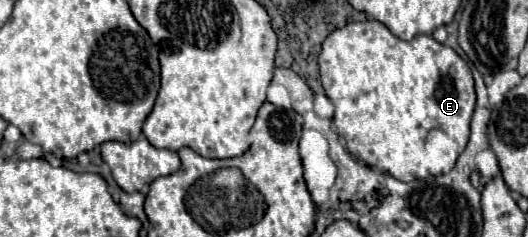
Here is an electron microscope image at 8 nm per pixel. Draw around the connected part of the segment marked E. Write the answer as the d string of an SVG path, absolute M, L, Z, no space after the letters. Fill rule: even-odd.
M363 21L363 23L349 23L343 29L335 29L323 43L321 55L319 55L319 69L321 69L321 83L323 89L329 97L329 101L335 107L335 115L333 115L333 123L337 127L337 133L345 139L347 151L357 155L365 165L375 167L383 173L393 175L395 179L401 181L415 181L415 179L425 179L425 177L437 177L437 175L445 175L455 167L457 157L461 155L461 151L465 149L467 141L469 141L469 121L475 109L475 87L473 87L473 77L469 71L469 65L447 45L437 43L433 37L429 35L417 35L411 41L403 41L399 37L395 37L383 23L379 21Z

